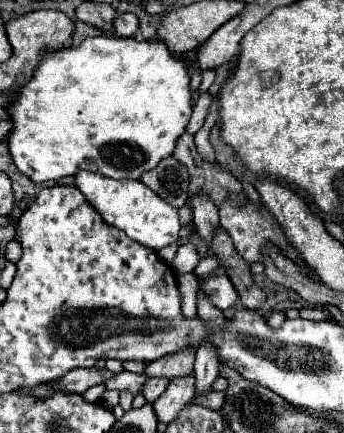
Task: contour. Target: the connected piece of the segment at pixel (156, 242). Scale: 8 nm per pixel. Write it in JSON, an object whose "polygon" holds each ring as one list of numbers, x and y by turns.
{"polygon":[[79,171,75,177,75,185,87,197,89,205,103,217,103,221,123,231,129,239,135,239,137,243,155,251,177,241,181,229,177,209,171,207,167,201,161,201,161,197,157,197,157,193,147,189,147,185,141,185,135,179,117,181,91,171]]}

